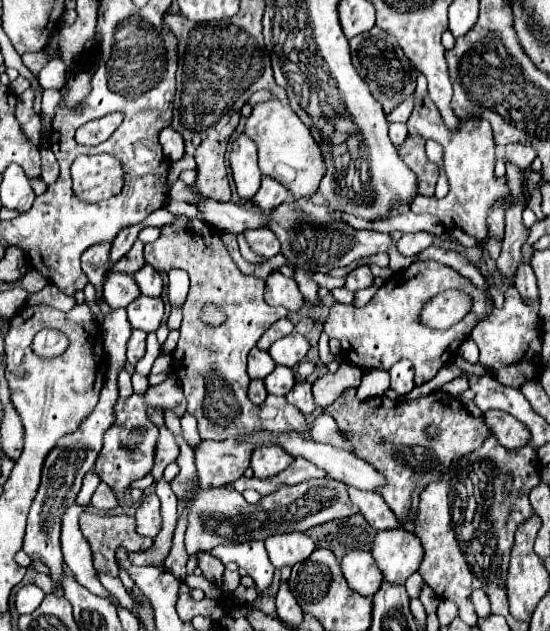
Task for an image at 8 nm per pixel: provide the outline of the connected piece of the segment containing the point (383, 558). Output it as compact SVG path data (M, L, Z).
M403 527L379 531L371 553L383 577L395 585L403 585L405 579L415 573L423 561L421 541L415 537L415 533Z

